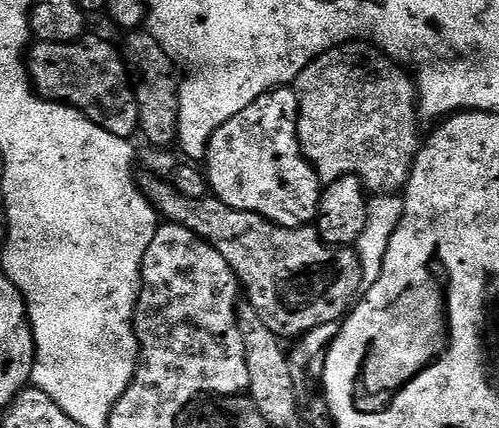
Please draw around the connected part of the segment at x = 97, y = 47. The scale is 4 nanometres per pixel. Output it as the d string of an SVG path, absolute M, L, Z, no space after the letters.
M88 36L78 42L36 42L27 51L26 69L40 97L84 111L89 119L104 125L109 135L124 132L128 121L137 117L132 111L136 102L134 83L121 51L100 38Z

